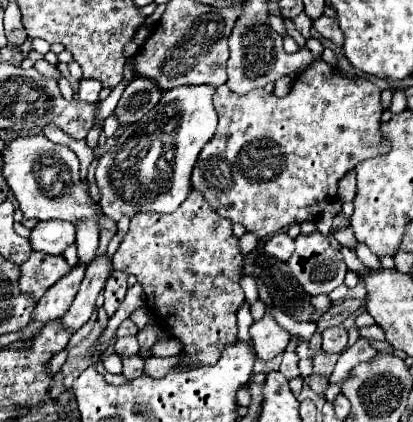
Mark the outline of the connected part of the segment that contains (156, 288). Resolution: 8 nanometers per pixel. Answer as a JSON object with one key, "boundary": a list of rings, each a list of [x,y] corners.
{"boundary":[[[192,191],[174,213],[138,213],[136,217],[132,217],[130,231],[112,257],[114,269],[128,271],[142,285],[150,311],[158,313],[158,327],[168,329],[168,333],[182,343],[182,359],[178,363],[180,367],[212,365],[220,359],[220,351],[224,351],[228,343],[236,343],[238,339],[236,313],[246,301],[240,287],[240,281],[244,277],[244,255],[240,253],[238,237],[234,239],[232,235],[232,225],[232,221],[216,215],[216,211],[208,207],[198,191]]]}

